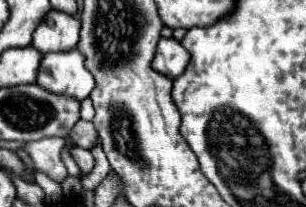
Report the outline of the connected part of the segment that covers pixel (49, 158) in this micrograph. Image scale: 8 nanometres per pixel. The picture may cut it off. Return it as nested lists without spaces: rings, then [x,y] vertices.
[[[50,137],[50,139],[40,139],[34,143],[26,143],[24,151],[30,155],[34,171],[42,171],[46,175],[50,175],[50,179],[54,181],[64,181],[66,167],[60,159],[60,149],[64,145],[62,137]]]

